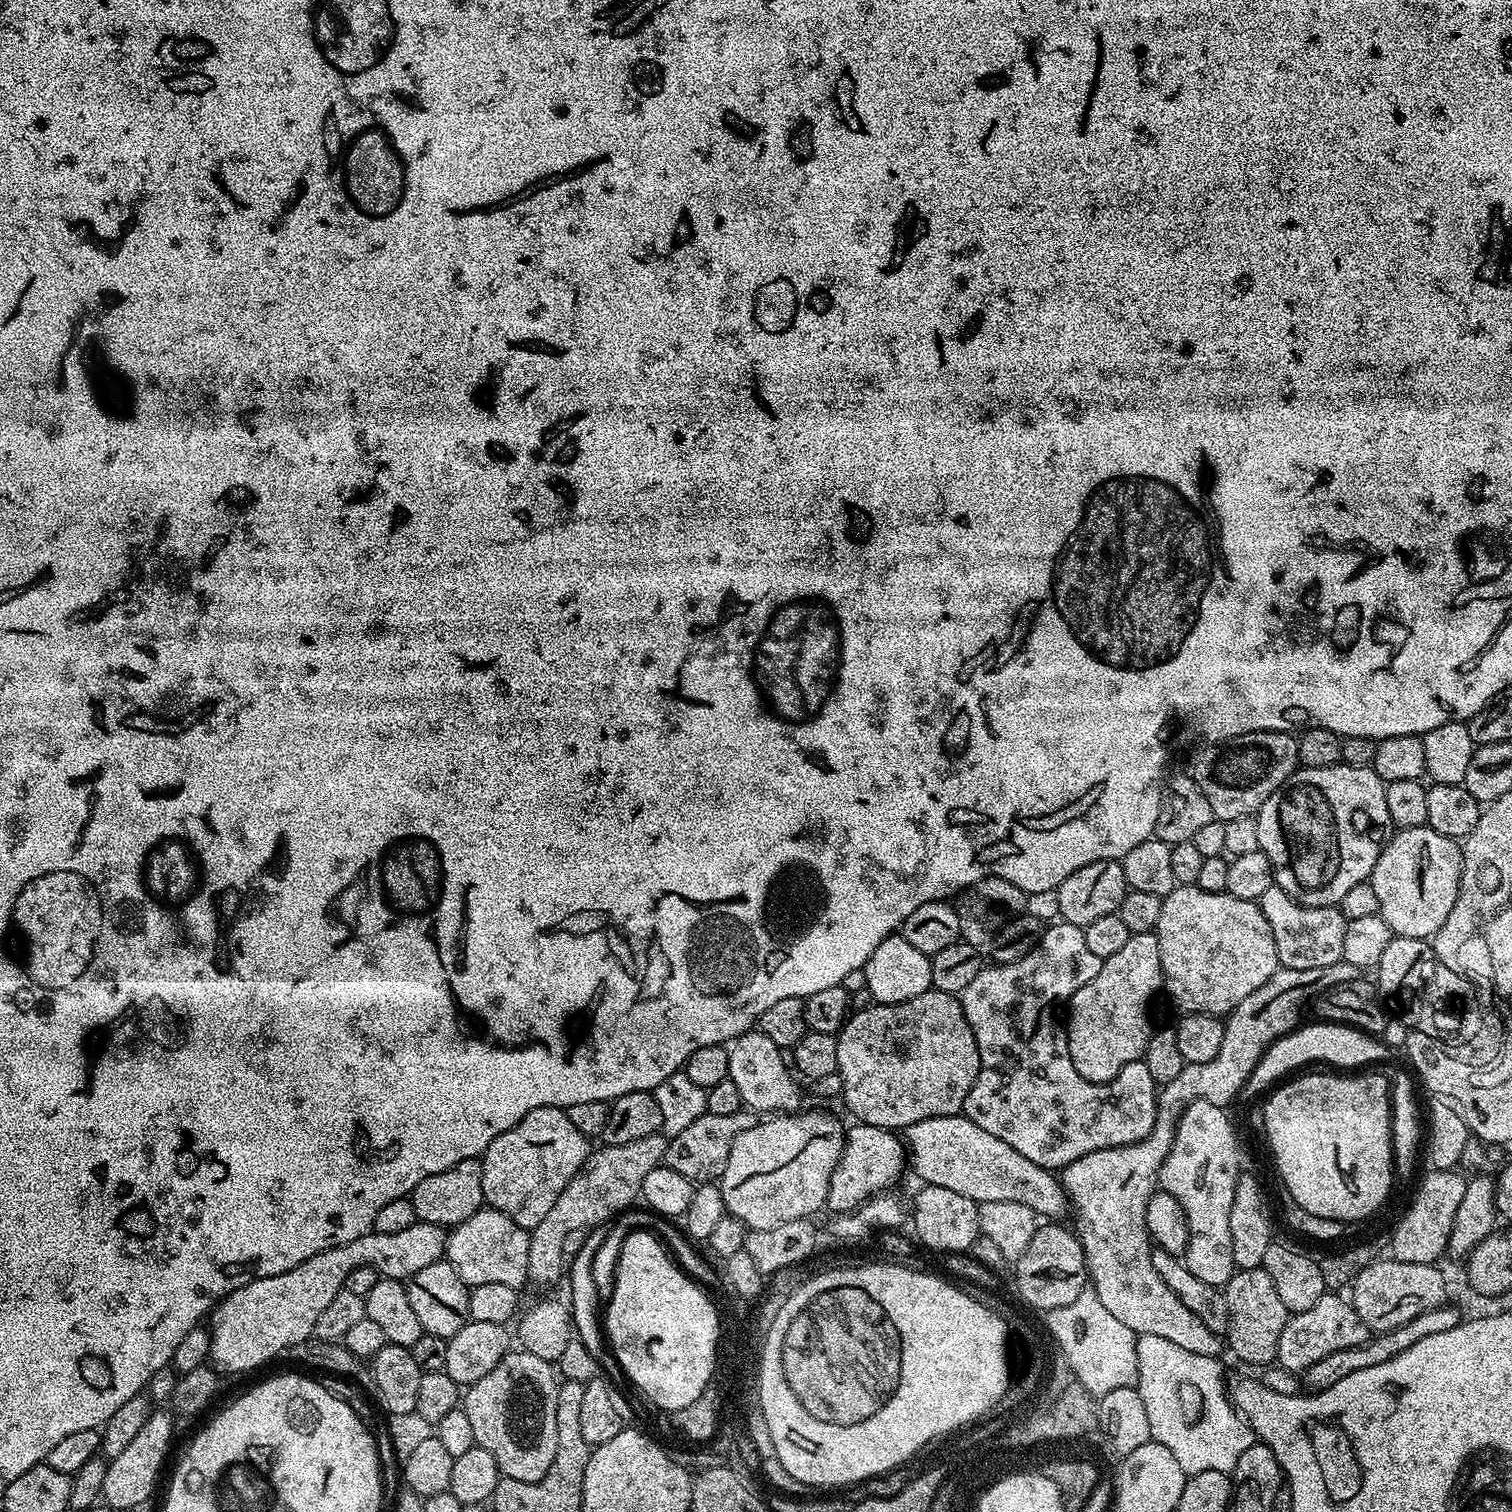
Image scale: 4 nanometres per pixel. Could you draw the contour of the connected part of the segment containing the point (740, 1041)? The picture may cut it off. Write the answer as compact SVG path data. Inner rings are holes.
M759 1030L744 1032L731 1041L728 1048L728 1079L734 1082L734 1086L738 1086L738 1094L742 1094L745 1109L757 1114L795 1114L801 1111L797 1077L782 1063L779 1050L780 1048L774 1046L774 1042L770 1042L770 1038L766 1038L766 1034Z

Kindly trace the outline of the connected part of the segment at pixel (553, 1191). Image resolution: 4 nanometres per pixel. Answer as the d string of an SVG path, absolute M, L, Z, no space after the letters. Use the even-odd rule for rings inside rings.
M539 1108L530 1110L518 1126L506 1130L506 1134L498 1134L494 1142L484 1151L480 1160L482 1166L482 1194L485 1205L489 1208L496 1208L502 1214L509 1216L520 1228L532 1229L546 1218L554 1202L558 1202L562 1190L570 1186L570 1178L578 1174L578 1170L586 1163L590 1155L589 1137L582 1134L582 1130L577 1130L568 1117L567 1111L562 1108Z

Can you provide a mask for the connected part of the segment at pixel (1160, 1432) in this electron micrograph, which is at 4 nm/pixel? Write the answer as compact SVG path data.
M1141 1336L1136 1341L1136 1379L1134 1386L1140 1391L1142 1403L1146 1406L1146 1415L1150 1421L1150 1434L1162 1446L1174 1454L1178 1466L1188 1477L1202 1474L1202 1470L1218 1470L1232 1473L1246 1450L1254 1442L1254 1433L1244 1417L1232 1407L1226 1391L1226 1380L1223 1380L1224 1368L1215 1356L1190 1354L1174 1342L1157 1336Z

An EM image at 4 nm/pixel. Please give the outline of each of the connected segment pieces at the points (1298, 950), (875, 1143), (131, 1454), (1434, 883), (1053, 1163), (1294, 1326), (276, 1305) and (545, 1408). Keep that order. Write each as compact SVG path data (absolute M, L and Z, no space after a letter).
M1275 882L1270 886L1270 890L1262 893L1262 898L1258 903L1274 934L1274 950L1278 950L1280 967L1290 970L1322 970L1326 966L1341 963L1342 945L1349 920L1340 913L1339 907L1306 906L1302 902L1290 898L1290 894L1286 894L1286 890L1282 890L1282 886L1278 886Z
M859 1122L853 1125L844 1133L844 1149L838 1166L834 1166L834 1174L830 1174L826 1208L832 1214L851 1212L870 1197L887 1193L904 1168L906 1172L906 1144L901 1137L900 1140L896 1137L899 1135L895 1131Z
M160 1410L153 1411L152 1415L146 1418L146 1426L142 1426L137 1436L126 1445L126 1450L122 1450L122 1454L108 1460L106 1482L102 1482L104 1491L102 1500L109 1509L136 1508L151 1498L152 1491L155 1490L156 1483L160 1480L164 1459L167 1458L168 1451L172 1448L173 1417L169 1416Z
M1427 826L1423 828L1399 829L1382 850L1378 862L1374 866L1370 883L1374 886L1374 894L1378 894L1379 916L1390 926L1393 936L1428 940L1435 937L1438 930L1450 918L1450 910L1454 910L1454 902L1460 889L1460 875L1464 853L1461 845L1448 836L1438 834Z
M1063 922L1049 923L1045 927L1038 946L1034 946L1034 950L1030 950L1030 954L1026 954L1026 958L1018 958L1018 962L1010 962L1009 964L992 962L989 965L989 968L988 965L981 967L979 974L970 981L970 986L966 986L966 990L962 990L958 994L964 1017L974 1034L976 1045L978 1046L978 1054L980 1055L980 1073L966 1098L963 1115L968 1116L970 1122L982 1126L982 1130L987 1130L989 1134L994 1134L994 1138L1002 1138L1002 1142L1014 1146L1014 1150L1018 1150L1018 1154L1023 1154L1025 1158L1030 1158L1030 1162L1049 1170L1063 1170L1070 1162L1074 1162L1086 1154L1094 1154L1094 1150L1126 1146L1146 1138L1150 1134L1150 1130L1154 1128L1158 1085L1154 1082L1154 1078L1150 1078L1150 1070L1146 1070L1143 1059L1127 1064L1109 1084L1095 1084L1089 1080L1084 1080L1082 1074L1078 1074L1078 1070L1074 1070L1074 1062L1070 1062L1068 1034L1065 1025L1062 1023L1062 1005L1071 1000L1072 995L1078 990L1082 990L1082 986L1086 986L1086 982L1090 982L1090 978L1095 978L1098 975L1098 970L1102 970L1104 965L1104 961L1099 960L1086 947L1084 929Z
M1326 1294L1310 1306L1310 1310L1293 1312L1286 1326L1282 1326L1282 1338L1278 1338L1275 1363L1288 1372L1303 1374L1314 1362L1322 1362L1326 1354L1338 1354L1338 1350L1350 1350L1350 1346L1364 1344L1370 1339L1370 1330L1354 1310L1354 1306L1340 1294Z
M417 1222L399 1234L370 1231L362 1238L354 1238L354 1242L306 1258L306 1262L294 1266L294 1270L286 1270L286 1274L258 1278L242 1285L225 1296L210 1313L208 1354L215 1371L252 1372L296 1343L309 1339L315 1333L318 1314L326 1310L334 1294L341 1292L350 1273L364 1264L383 1279L407 1282L418 1270L445 1259L447 1247L445 1229L430 1222Z
M510 1350L483 1378L467 1385L462 1396L462 1407L474 1430L476 1447L487 1450L494 1462L498 1462L501 1477L518 1482L538 1482L546 1478L550 1466L554 1466L554 1454L558 1450L558 1372L553 1361L543 1360L523 1350Z

